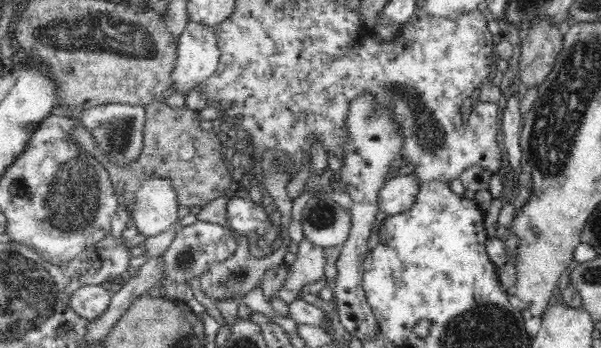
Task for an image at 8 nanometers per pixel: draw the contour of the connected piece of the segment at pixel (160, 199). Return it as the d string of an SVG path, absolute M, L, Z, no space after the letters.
M155 176L146 179L136 191L131 218L139 234L151 237L171 229L183 212L173 182Z

